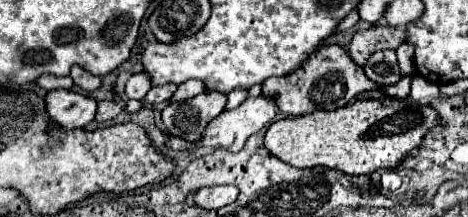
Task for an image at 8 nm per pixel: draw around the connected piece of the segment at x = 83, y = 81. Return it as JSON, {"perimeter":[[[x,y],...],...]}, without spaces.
{"perimeter":[[[74,65],[74,69],[70,71],[70,77],[74,79],[74,85],[78,85],[80,89],[84,89],[86,93],[96,91],[102,85],[100,77],[94,77],[92,73],[86,73],[80,65]]]}

